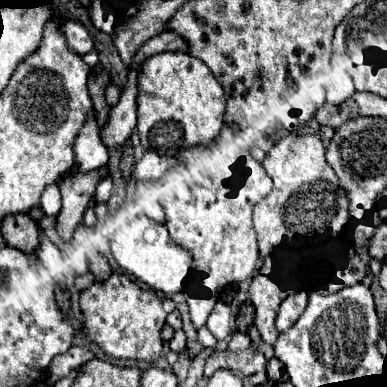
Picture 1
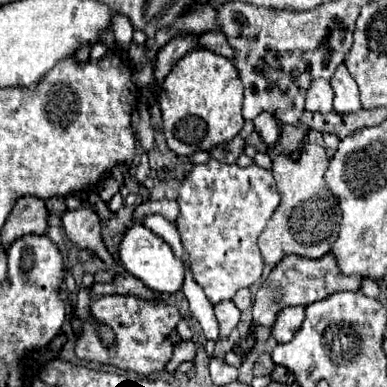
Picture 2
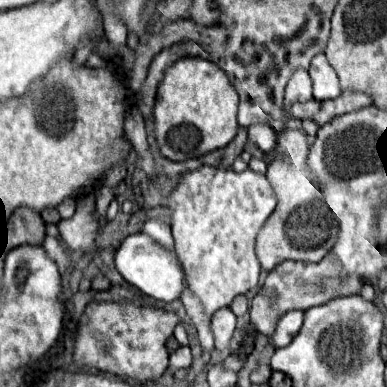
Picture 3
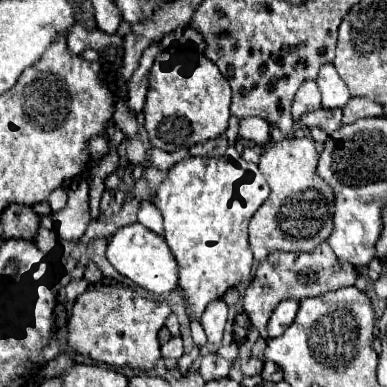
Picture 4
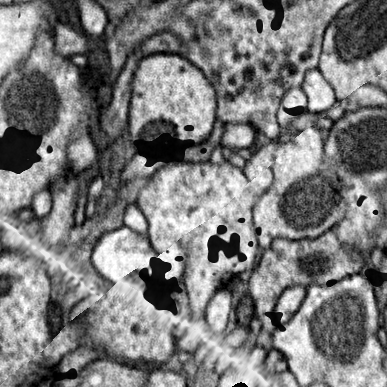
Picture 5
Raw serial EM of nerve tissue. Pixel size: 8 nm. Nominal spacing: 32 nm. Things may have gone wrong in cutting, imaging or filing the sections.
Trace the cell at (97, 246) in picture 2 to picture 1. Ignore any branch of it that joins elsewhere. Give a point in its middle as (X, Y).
(78, 189)

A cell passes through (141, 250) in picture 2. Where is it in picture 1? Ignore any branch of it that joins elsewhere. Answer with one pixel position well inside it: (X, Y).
(145, 249)

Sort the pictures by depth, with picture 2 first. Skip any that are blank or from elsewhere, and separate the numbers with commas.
2, 3, 4, 5, 1

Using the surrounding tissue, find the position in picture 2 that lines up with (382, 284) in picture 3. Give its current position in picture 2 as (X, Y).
(385, 279)

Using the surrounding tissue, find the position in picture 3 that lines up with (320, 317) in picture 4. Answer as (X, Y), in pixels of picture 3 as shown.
(328, 326)

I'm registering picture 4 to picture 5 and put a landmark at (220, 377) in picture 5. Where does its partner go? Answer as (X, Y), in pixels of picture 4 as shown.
(205, 382)

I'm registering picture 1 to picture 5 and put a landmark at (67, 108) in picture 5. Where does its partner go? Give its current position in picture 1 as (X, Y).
(76, 107)

